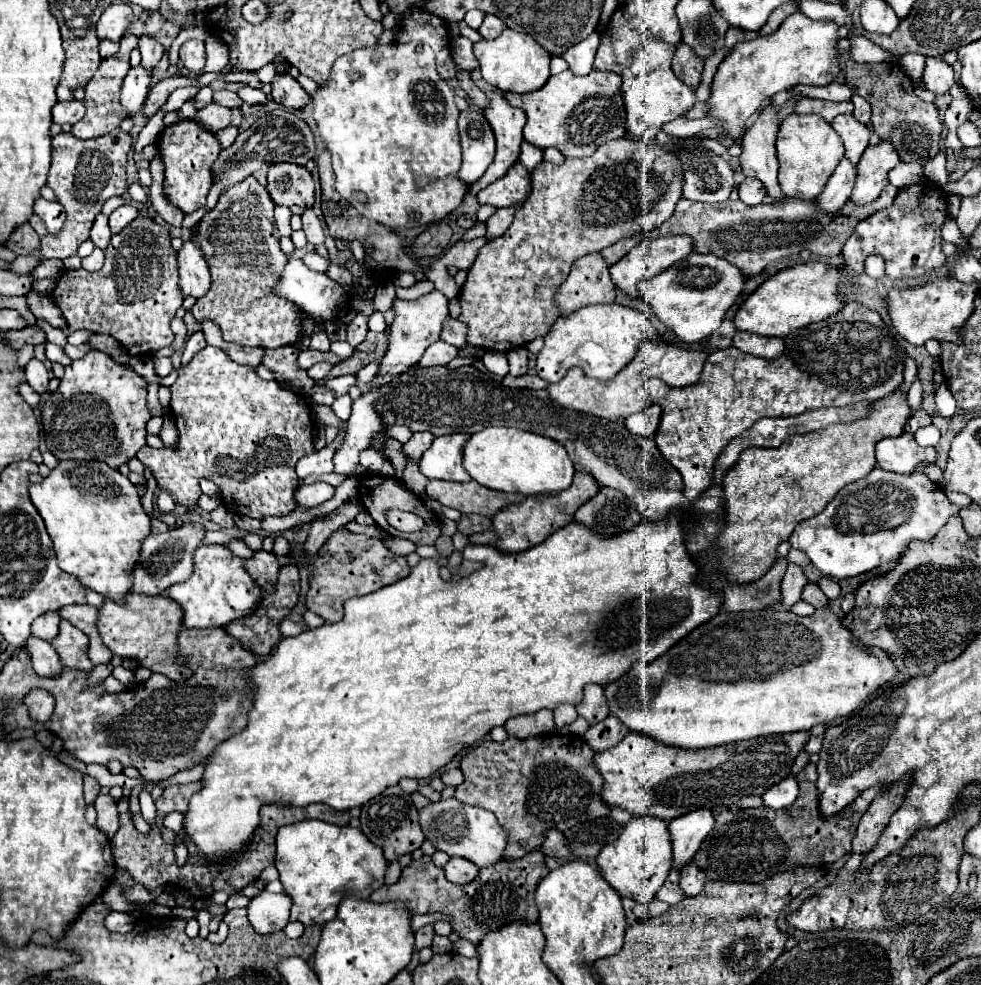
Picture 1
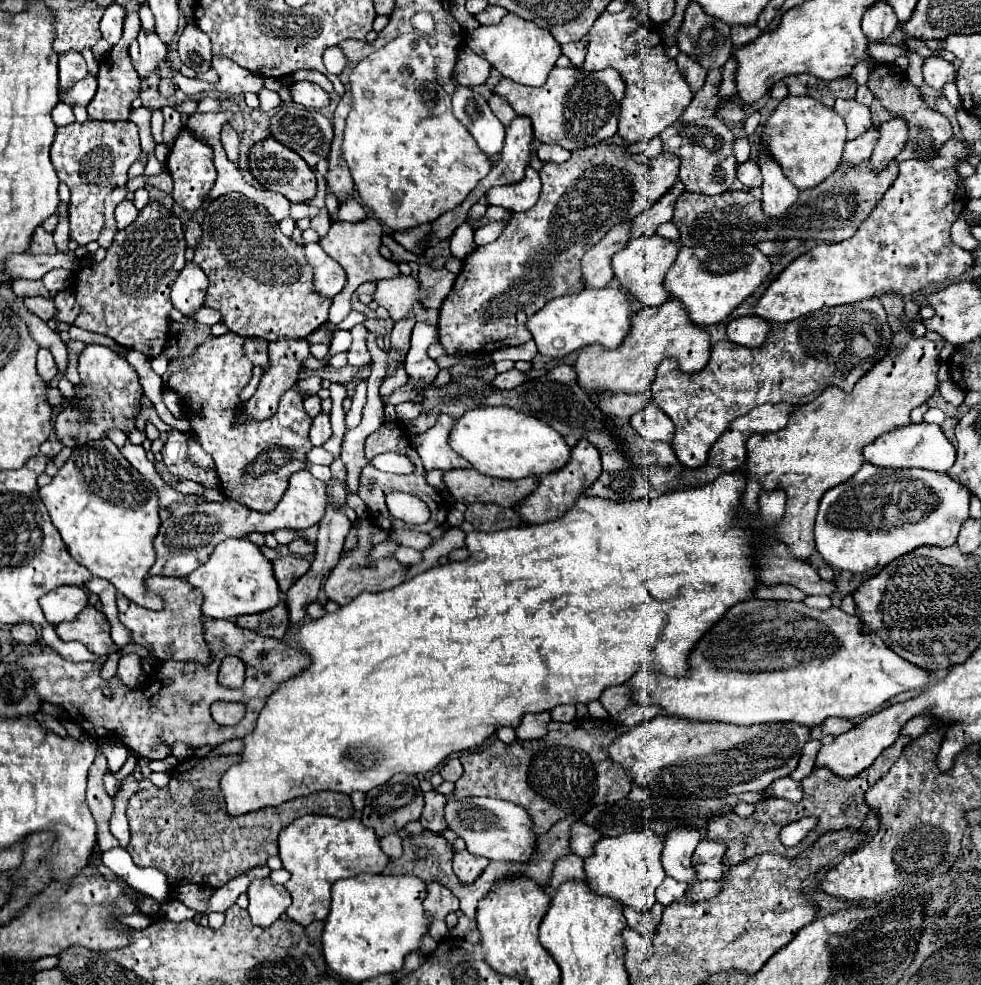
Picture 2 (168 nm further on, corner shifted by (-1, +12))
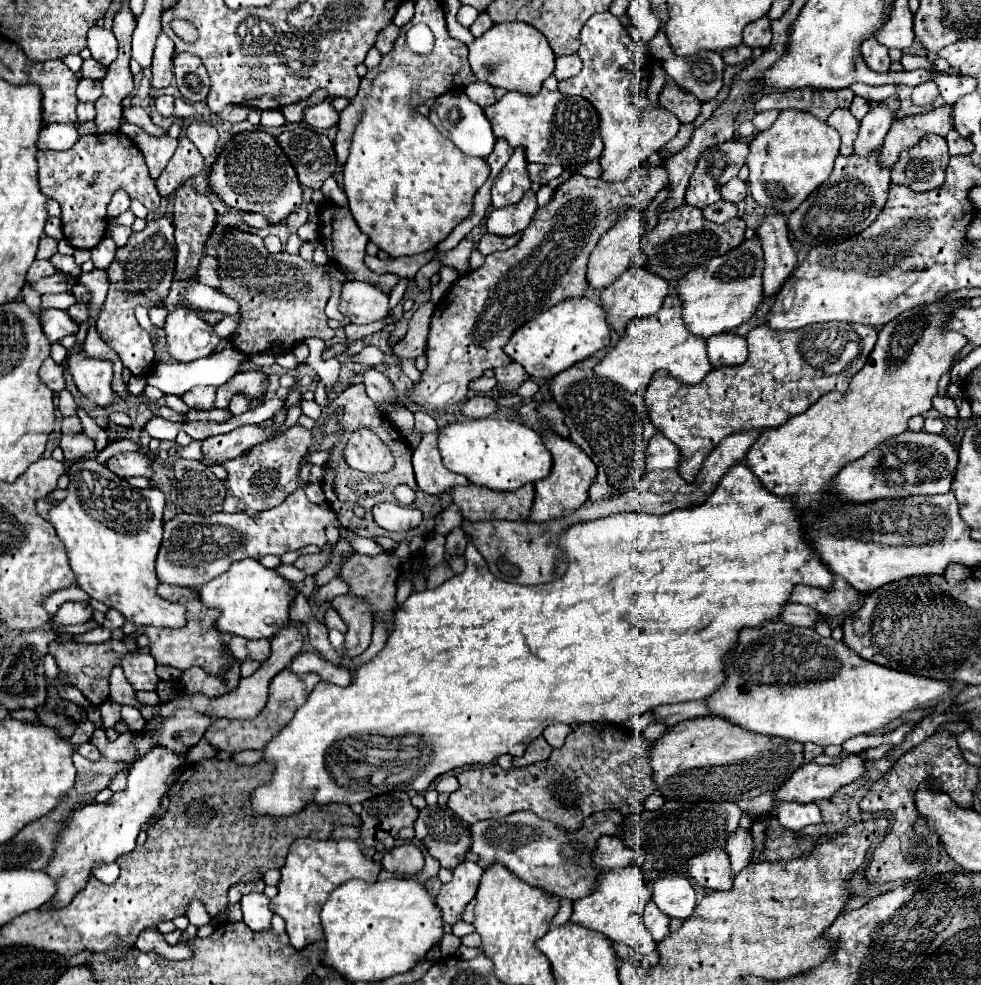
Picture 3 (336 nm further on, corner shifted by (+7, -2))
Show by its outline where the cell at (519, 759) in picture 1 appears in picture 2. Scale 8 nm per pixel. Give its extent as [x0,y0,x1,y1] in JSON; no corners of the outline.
[455,718,633,836]

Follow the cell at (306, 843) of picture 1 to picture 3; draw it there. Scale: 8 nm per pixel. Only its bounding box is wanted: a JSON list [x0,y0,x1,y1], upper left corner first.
[269,838,381,950]

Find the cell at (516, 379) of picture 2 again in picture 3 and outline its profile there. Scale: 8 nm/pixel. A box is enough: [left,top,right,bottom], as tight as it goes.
[461,394,497,418]

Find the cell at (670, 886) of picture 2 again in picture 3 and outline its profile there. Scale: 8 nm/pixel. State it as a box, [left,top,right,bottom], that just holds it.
[643,900,669,942]

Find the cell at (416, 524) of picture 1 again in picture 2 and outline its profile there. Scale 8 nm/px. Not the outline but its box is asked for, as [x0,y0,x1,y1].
[387,492,430,524]

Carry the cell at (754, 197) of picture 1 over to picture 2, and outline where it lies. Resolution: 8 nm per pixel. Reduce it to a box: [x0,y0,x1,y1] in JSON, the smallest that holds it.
[737,160,761,188]

